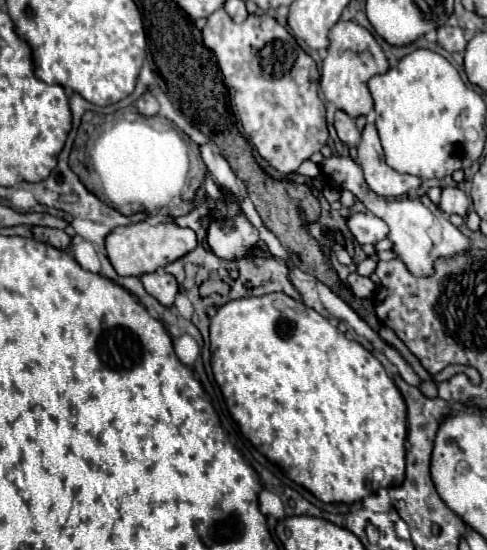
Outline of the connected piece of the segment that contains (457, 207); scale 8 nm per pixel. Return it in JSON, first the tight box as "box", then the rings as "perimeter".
{"box":[438,186,470,216],"perimeter":[[[448,186],[448,188],[442,190],[442,198],[440,198],[440,204],[438,204],[438,208],[442,212],[466,216],[468,206],[470,206],[470,200],[468,200],[468,196],[460,188],[450,188]]]}

